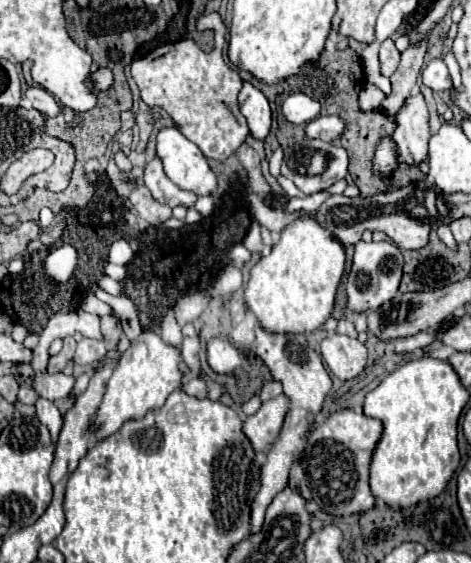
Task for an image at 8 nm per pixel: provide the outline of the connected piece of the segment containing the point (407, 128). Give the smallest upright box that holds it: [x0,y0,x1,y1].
[394,92,428,176]

